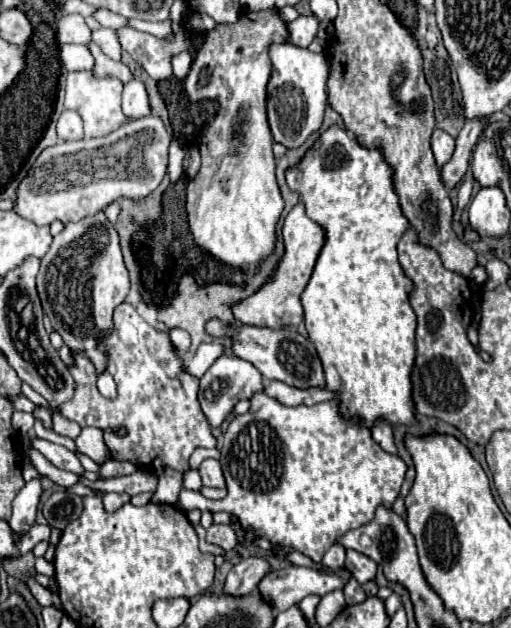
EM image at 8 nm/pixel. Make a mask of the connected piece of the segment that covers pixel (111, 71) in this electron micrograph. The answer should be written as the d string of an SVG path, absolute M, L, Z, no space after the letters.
M90 43L88 47L90 47L90 51L92 51L94 59L96 59L96 65L94 65L94 75L96 77L118 77L122 83L128 83L128 81L134 79L132 73L130 73L130 69L126 71L126 65L122 61L112 61L110 57L106 57L98 49L96 43Z

